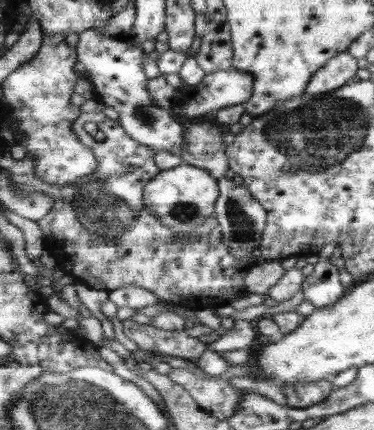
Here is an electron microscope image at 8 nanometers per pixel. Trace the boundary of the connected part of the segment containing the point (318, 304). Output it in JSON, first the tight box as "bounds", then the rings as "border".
{"bounds":[303,263,343,309],"border":[[[319,263],[312,275],[303,282],[303,295],[305,300],[311,302],[316,309],[332,306],[339,302],[343,295],[343,285],[339,283],[339,271],[331,263]]]}

